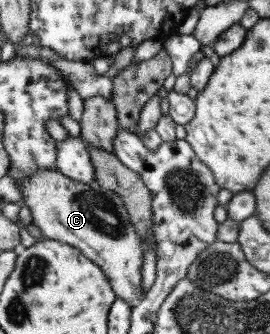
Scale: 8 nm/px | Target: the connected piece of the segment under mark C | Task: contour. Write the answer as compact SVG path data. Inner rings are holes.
M41 170L33 176L27 176L23 180L23 188L20 189L23 196L23 205L31 211L33 224L44 233L45 238L61 241L82 250L87 258L93 259L111 281L115 294L127 299L131 306L139 303L145 296L143 286L143 242L138 235L136 227L131 223L127 207L119 193L107 190L97 179L92 183L75 181L59 170Z

